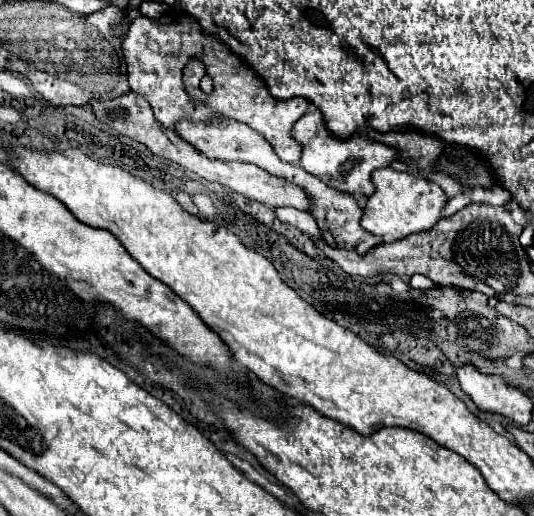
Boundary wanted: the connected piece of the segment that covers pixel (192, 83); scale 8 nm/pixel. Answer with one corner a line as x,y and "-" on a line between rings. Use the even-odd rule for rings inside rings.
190,60
188,64
186,64
186,68
184,68
184,76
182,76
182,80
184,80
184,90
188,92
188,96
190,96
190,100
206,100
208,96
200,90
200,80
202,80
202,76
206,74
206,68
204,68
204,64
200,62
200,60

